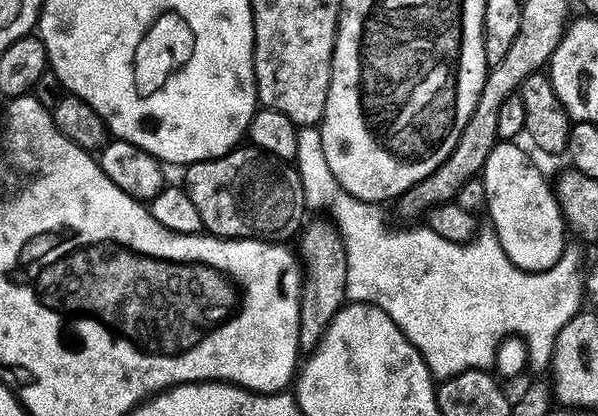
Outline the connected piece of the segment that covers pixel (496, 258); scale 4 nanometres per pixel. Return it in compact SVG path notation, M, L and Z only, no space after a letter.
M304 126L299 129L298 150L296 151L294 167L300 176L302 190L304 191L304 202L309 209L322 207L326 196L332 196L328 200L332 206L333 217L331 216L331 219L344 240L344 249L346 250L347 299L357 304L377 304L379 308L386 310L386 314L390 314L390 318L402 330L405 338L418 350L418 354L422 354L426 366L432 371L432 375L437 381L443 382L449 376L457 376L463 372L469 372L472 368L481 370L491 369L496 363L498 346L508 336L519 336L524 341L528 351L528 368L531 371L536 371L536 374L544 374L549 371L556 335L560 333L562 326L566 326L566 322L570 322L570 318L574 318L576 313L581 311L582 308L582 304L580 304L580 300L582 301L582 264L580 268L580 252L578 249L572 248L572 246L565 247L562 258L558 258L558 262L547 265L543 270L525 270L521 265L510 262L510 258L502 250L498 236L495 236L492 232L481 231L479 235L469 240L466 244L446 242L446 238L442 238L442 234L434 234L434 230L427 226L421 226L421 228L416 228L420 226L408 226L405 227L408 228L405 232L391 232L384 222L383 214L380 213L381 205L379 203L354 198L354 194L350 194L340 187L340 183L336 181L330 166L326 162L326 154L322 154L322 138L320 137L320 129L316 126Z

